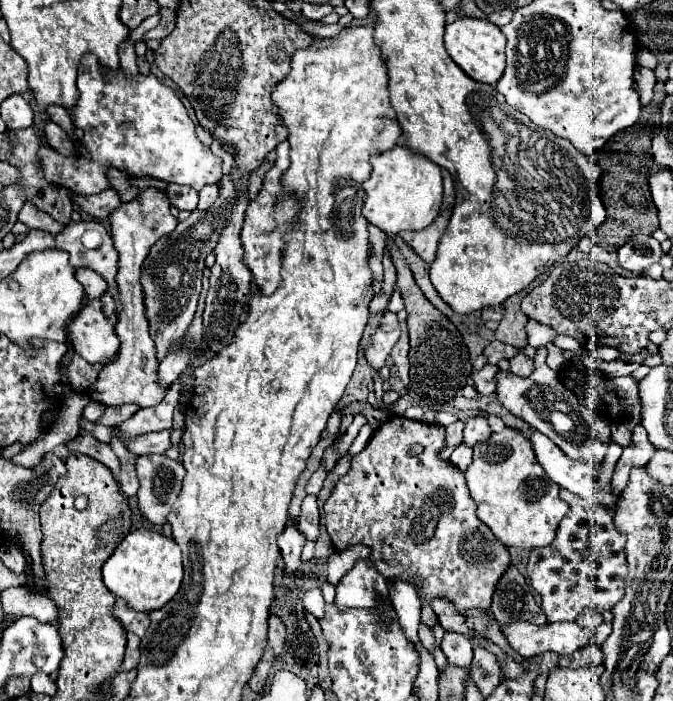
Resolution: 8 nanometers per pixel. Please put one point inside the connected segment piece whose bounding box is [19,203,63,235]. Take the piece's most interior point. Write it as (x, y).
(31, 216)

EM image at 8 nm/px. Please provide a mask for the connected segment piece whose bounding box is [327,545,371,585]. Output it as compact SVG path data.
M353 545L345 553L331 553L327 559L327 581L331 585L337 585L341 577L359 561L369 557L369 547L365 545Z

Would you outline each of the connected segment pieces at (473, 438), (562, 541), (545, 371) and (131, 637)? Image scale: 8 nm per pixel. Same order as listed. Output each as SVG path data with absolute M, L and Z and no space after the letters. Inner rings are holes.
M471 417L467 423L465 423L465 433L463 433L463 441L465 445L473 447L475 443L479 441L487 441L491 435L491 429L487 425L487 419L485 417Z
M559 491L561 499L569 503L567 515L561 519L557 535L553 543L549 543L545 549L533 549L527 573L531 577L533 589L541 595L543 613L547 621L575 621L575 617L589 605L595 605L599 611L609 611L621 597L625 595L625 573L627 573L627 561L625 561L625 539L621 533L617 533L613 525L613 515L607 509L601 509L599 505L591 505L589 501L581 501L581 497Z
M545 346L537 348L536 356L533 359L535 371L527 379L517 377L513 373L499 371L497 399L515 417L527 421L533 429L539 429L539 433L547 435L569 457L599 465L605 457L605 451L607 451L607 445L611 439L609 421L577 401L577 397L559 381L557 373L547 367L546 357L547 348Z
M127 633L127 649L125 649L121 669L131 671L137 667L137 663L139 663L139 637L135 633Z

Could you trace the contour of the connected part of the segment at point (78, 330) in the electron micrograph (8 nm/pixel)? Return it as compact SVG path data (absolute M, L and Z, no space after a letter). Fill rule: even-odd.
M87 299L79 313L69 321L67 337L73 351L91 365L111 363L119 351L119 337L115 333L117 321L117 311L113 317L107 317L103 313L101 299Z

